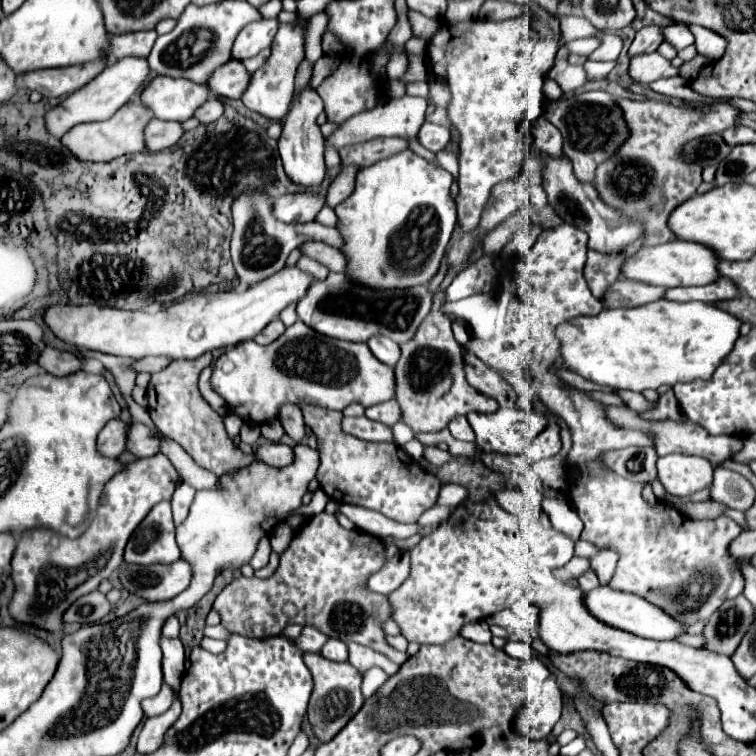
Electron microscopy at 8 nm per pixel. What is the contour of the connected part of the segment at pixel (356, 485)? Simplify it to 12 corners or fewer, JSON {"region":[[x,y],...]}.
{"region":[[300,407],[336,499],[418,521],[440,481],[396,443],[344,435],[340,411]]}

